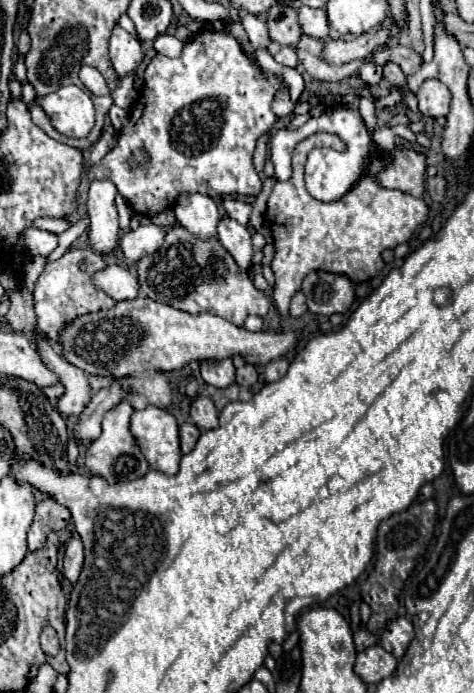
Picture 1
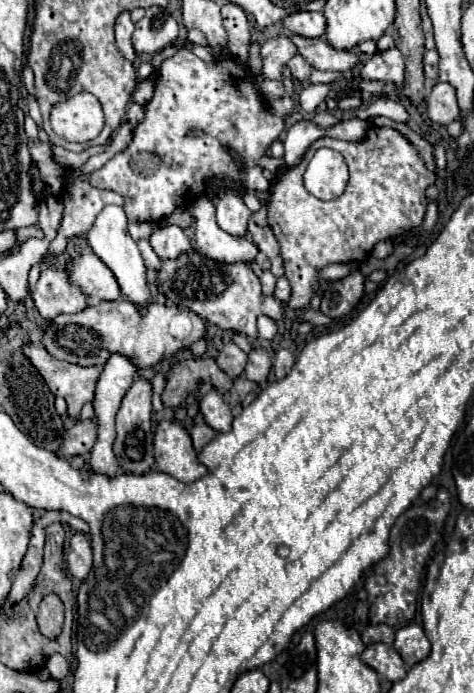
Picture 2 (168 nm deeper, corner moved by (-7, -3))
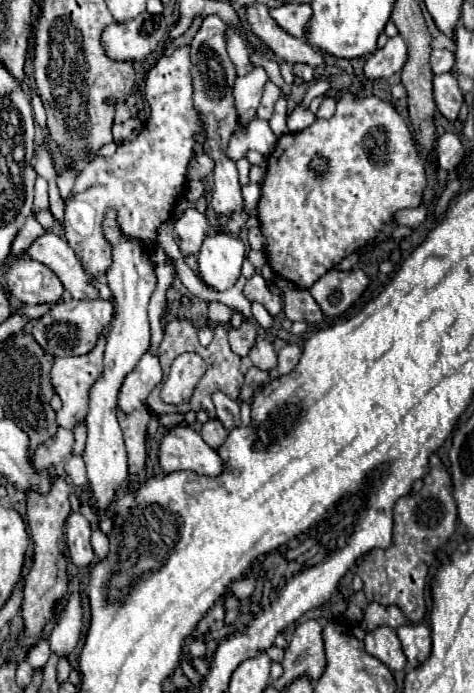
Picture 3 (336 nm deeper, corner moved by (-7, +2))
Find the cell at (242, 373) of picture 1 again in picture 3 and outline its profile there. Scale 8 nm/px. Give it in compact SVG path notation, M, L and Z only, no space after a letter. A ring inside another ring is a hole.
M265 339L257 341L251 351L249 351L249 359L253 361L255 367L259 367L261 371L271 371L277 367L277 353L273 349L273 345Z

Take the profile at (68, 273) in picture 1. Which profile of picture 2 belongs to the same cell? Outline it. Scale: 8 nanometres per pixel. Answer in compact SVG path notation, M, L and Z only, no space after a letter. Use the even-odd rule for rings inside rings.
M61 268L41 270L35 290L31 292L31 300L45 320L55 318L57 314L75 314L87 308L87 296L77 286L71 286Z

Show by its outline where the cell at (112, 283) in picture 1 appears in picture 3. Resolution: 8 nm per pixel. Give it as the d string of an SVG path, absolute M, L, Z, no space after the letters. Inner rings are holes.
M47 231L31 243L27 249L29 257L47 265L71 293L73 299L97 299L99 289L93 287L93 277L83 269L77 253L67 245L65 239Z

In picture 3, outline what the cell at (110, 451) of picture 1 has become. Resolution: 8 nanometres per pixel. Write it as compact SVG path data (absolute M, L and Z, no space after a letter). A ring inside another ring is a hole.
M145 353L137 367L125 377L119 391L119 409L131 415L135 409L147 409L147 397L157 383L161 383L159 359Z

